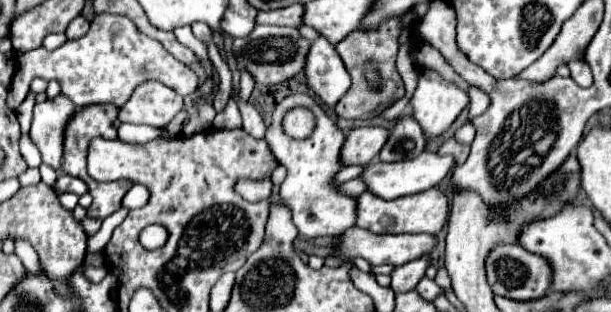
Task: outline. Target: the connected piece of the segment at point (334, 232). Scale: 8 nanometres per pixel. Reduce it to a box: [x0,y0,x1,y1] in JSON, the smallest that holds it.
[266,94,356,240]

